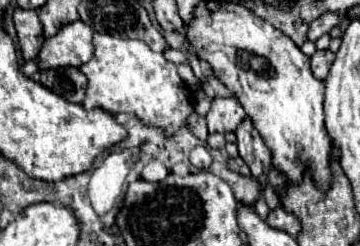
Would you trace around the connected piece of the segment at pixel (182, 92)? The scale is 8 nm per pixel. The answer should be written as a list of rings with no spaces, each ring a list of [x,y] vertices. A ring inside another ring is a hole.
[[[93,35],[93,57],[81,65],[79,71],[87,77],[87,91],[83,99],[85,109],[101,107],[109,113],[135,113],[143,123],[163,127],[167,133],[185,125],[189,113],[194,112],[194,98],[187,93],[185,83],[177,75],[177,65],[169,63],[163,53],[149,49],[145,41],[117,39],[111,35]]]

